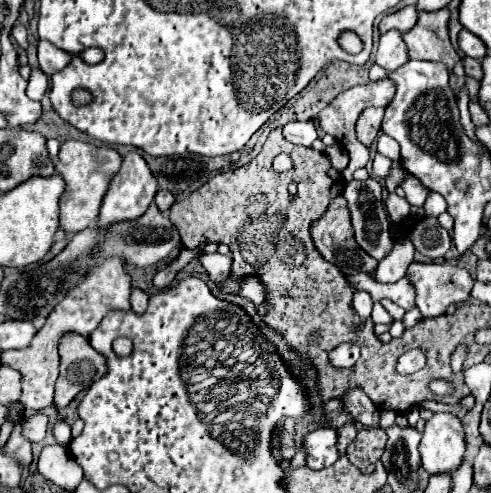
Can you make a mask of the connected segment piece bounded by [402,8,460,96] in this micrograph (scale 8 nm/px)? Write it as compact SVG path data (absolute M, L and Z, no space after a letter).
M442 8L436 12L420 12L416 26L410 32L404 32L402 40L408 44L408 54L412 60L432 60L448 66L450 88L457 96L457 78L452 70L460 58L448 38L448 10Z

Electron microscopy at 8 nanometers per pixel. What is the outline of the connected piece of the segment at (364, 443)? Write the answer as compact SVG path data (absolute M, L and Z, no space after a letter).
M362 430L358 432L356 440L350 446L352 450L348 450L348 460L362 472L374 472L376 462L380 458L366 458L366 456L382 456L386 436L382 430Z

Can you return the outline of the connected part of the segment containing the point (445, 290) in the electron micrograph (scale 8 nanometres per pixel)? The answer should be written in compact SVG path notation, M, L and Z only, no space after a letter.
M410 262L406 270L406 278L416 290L416 306L420 308L424 318L434 318L446 312L450 304L462 304L470 300L470 290L474 286L474 280L470 274L454 264L422 264L422 262Z

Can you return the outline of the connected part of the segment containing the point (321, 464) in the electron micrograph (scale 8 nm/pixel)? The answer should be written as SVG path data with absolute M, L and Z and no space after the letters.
M318 428L304 436L302 448L306 452L306 466L312 470L328 468L338 460L336 452L336 430L334 428Z

